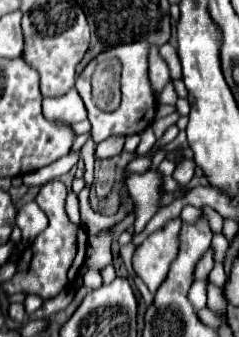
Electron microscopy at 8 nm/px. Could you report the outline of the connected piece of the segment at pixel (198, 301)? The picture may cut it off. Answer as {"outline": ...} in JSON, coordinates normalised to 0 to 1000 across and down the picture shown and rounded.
{"outline":[[[795,852],[787,887],[812,905],[812,917],[845,917],[862,905],[862,852]]]}

